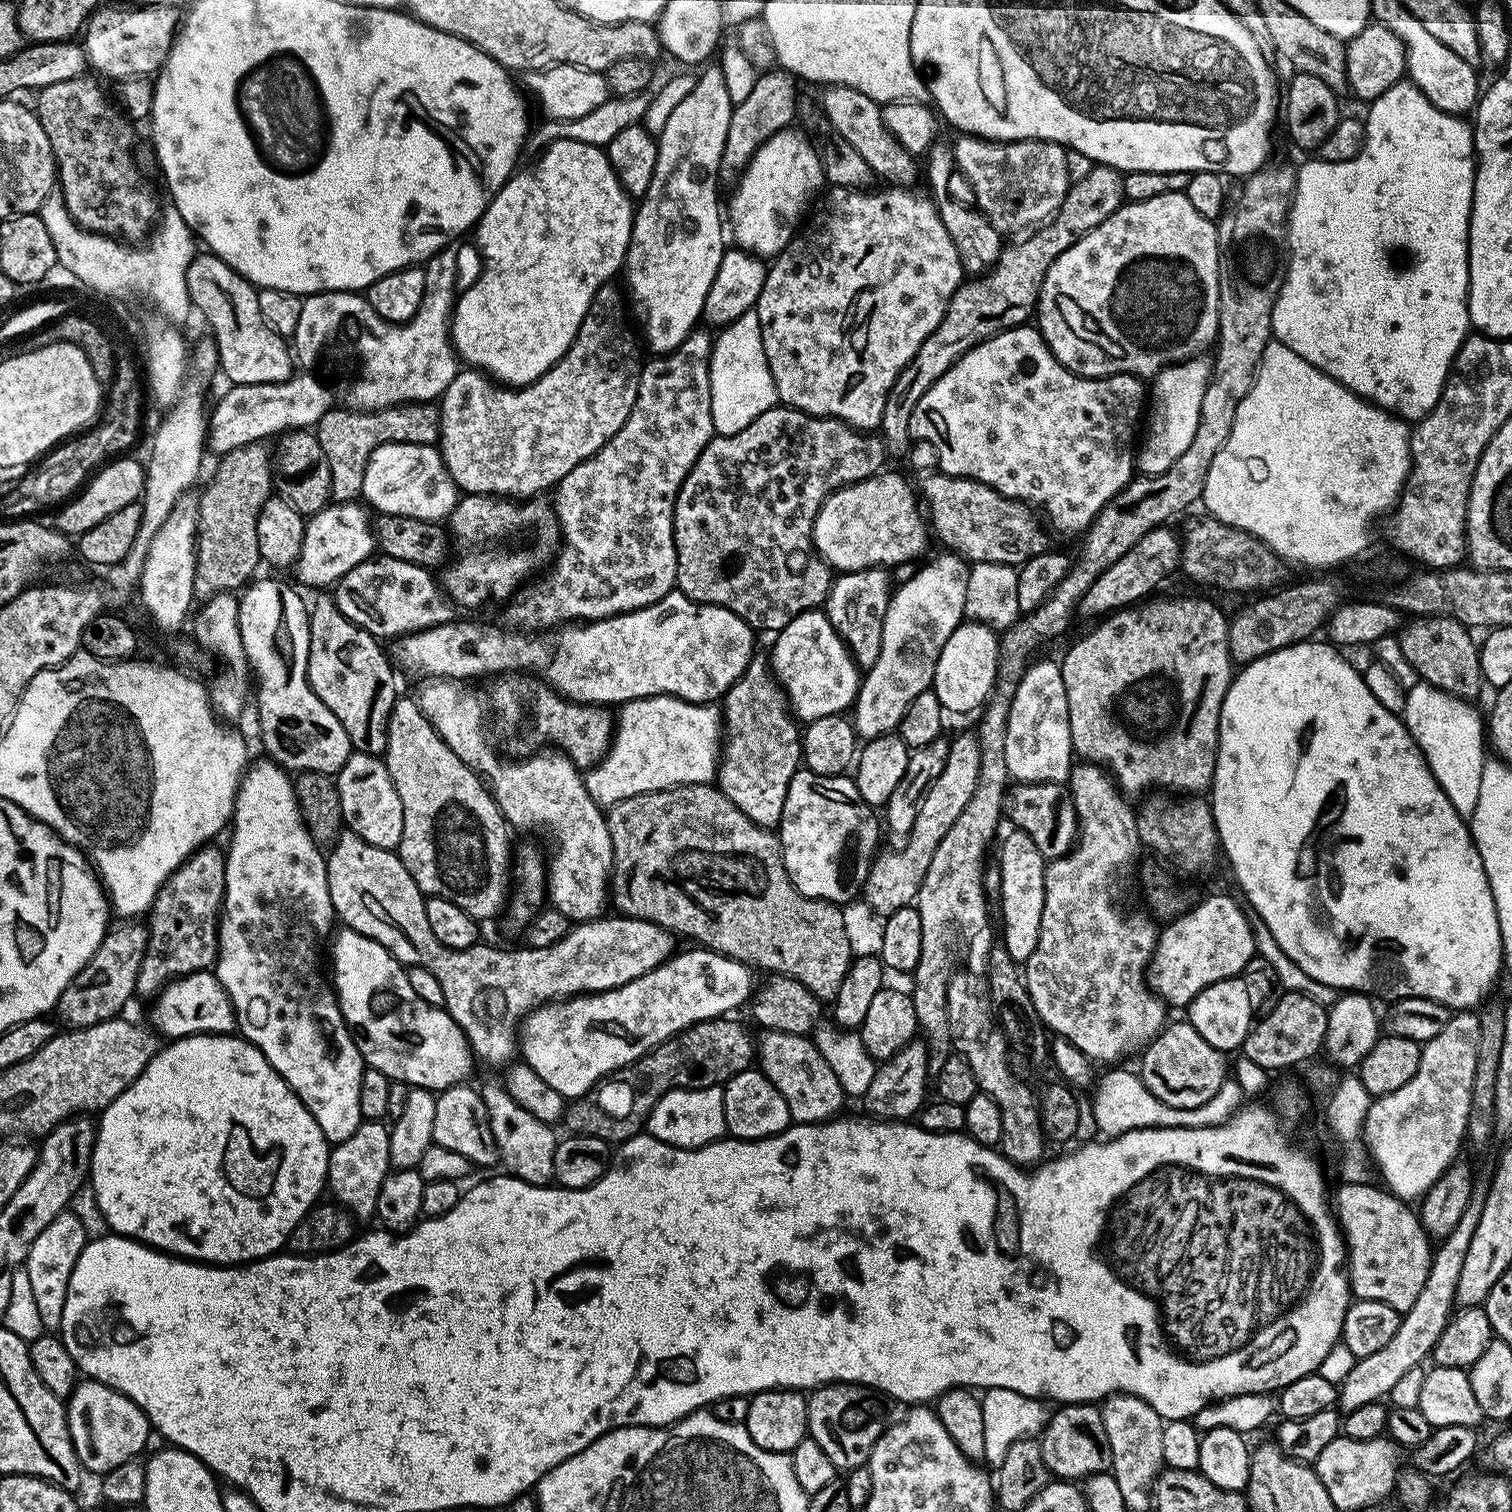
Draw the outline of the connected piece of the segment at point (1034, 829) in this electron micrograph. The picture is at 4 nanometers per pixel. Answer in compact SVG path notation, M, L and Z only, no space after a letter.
M1016 782L1004 795L1004 816L1013 829L1030 834L1045 861L1057 860L1076 847L1080 823L1072 793L1064 784L1025 784Z

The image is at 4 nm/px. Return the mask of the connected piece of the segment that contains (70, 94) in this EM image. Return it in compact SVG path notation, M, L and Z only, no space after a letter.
M85 74L39 89L37 96L40 97L34 103L34 111L42 122L42 130L46 130L46 138L50 138L50 146L56 159L58 190L64 196L66 210L77 226L88 232L97 232L99 236L110 236L114 240L140 242L153 231L162 204L156 201L155 190L148 185L147 178L136 165L136 156L132 153L136 148L133 121L122 114L117 105L116 109L108 101L103 86L95 79L100 81L95 75Z

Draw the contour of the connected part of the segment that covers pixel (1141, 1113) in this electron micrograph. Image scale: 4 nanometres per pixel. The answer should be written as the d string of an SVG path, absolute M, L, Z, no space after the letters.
M1116 1066L1113 1072L1108 1072L1104 1077L1097 1079L1094 1084L1096 1093L1092 1096L1092 1120L1100 1132L1105 1132L1105 1137L1121 1136L1130 1130L1139 1128L1212 1128L1216 1124L1226 1124L1242 1107L1242 1091L1235 1079L1229 1078L1206 1102L1197 1108L1175 1108L1166 1106L1141 1082L1135 1071L1127 1072L1126 1069Z

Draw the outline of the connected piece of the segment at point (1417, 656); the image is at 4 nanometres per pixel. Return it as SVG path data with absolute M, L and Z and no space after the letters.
M1445 615L1422 616L1409 621L1408 625L1405 623L1399 629L1398 643L1417 677L1446 694L1469 702L1475 701L1475 696L1479 694L1480 688L1485 687L1485 683L1480 669L1480 650L1477 641L1472 641L1473 633L1468 625Z

